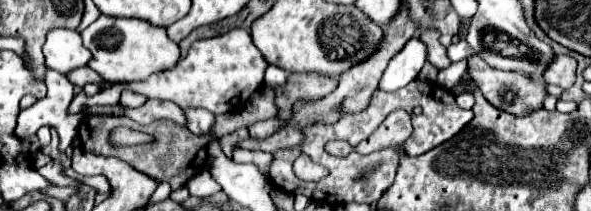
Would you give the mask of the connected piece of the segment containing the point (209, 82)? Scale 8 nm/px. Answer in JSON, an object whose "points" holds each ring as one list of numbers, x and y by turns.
{"points":[[231,29,223,35,211,39,199,39,191,45,187,57,179,59,175,67,153,73,149,79,141,83,116,83,100,91,94,96,87,96,85,91,77,94,69,105,69,114,76,114,82,106,113,105,118,103,120,93,124,89,143,93,145,97,157,97,177,103,181,109,185,107,203,107,213,115,221,115,227,111,237,111,245,105,253,91,263,85,263,73,267,69,267,61,261,51,253,45,251,33,247,29]]}

